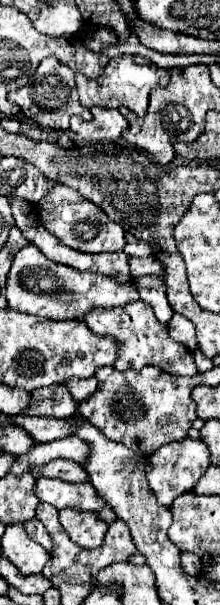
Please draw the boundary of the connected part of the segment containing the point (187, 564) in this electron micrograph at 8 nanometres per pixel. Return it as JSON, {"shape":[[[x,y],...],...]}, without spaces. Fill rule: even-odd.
{"shape":[[[181,552],[181,566],[183,571],[191,576],[196,576],[201,572],[203,564],[198,556],[192,552]]]}

